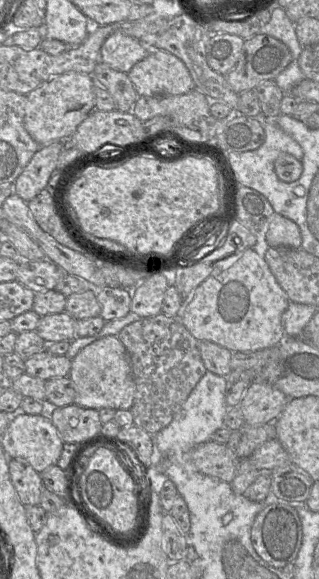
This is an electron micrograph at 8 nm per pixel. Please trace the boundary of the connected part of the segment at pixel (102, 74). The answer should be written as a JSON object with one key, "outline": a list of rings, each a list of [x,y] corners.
{"outline":[[[99,62],[92,74],[96,85],[103,87],[112,96],[115,110],[129,112],[132,110],[139,94],[127,73],[115,70]]]}

